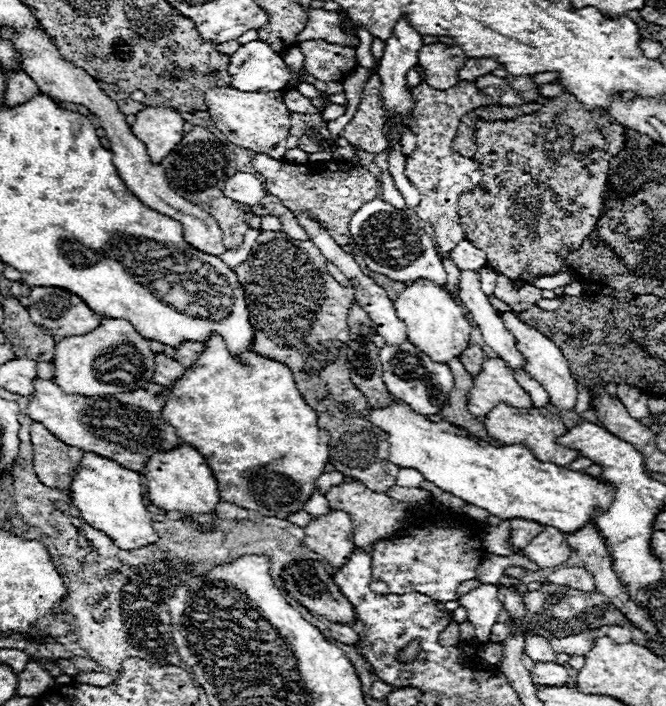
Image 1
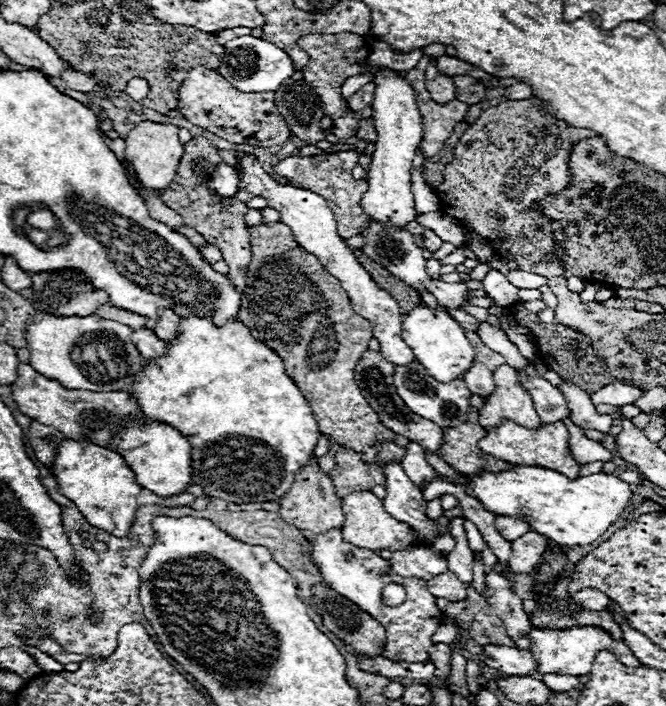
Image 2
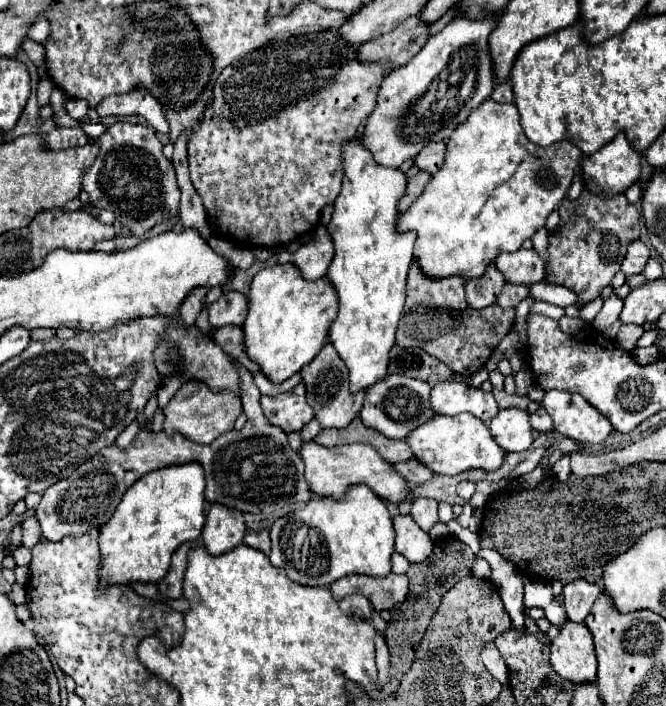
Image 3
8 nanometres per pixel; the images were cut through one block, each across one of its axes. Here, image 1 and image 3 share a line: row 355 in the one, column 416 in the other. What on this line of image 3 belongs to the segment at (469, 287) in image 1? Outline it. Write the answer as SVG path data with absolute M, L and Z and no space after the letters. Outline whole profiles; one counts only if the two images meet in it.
M418 496L412 500L412 510L410 510L410 516L416 520L416 524L424 530L430 530L436 520L438 520L438 510L436 510L438 502L432 500L432 498L424 498L424 496Z

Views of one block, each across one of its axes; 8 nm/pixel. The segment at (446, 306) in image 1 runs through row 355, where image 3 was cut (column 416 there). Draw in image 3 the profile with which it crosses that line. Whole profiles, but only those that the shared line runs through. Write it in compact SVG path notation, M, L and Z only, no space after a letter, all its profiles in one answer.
M436 414L428 422L414 428L408 434L406 444L410 446L414 460L422 462L436 474L448 474L448 476L460 474L470 468L496 470L504 460L504 450L494 442L490 428L472 414L456 414L456 416Z

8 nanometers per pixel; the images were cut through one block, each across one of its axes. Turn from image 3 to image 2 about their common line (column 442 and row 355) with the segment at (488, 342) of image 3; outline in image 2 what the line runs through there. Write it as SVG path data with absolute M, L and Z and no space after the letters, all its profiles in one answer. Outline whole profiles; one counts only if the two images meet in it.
M286 224L248 226L248 232L252 262L238 320L284 360L286 374L314 408L318 430L342 448L362 452L366 462L374 462L374 444L380 438L392 440L392 430L378 420L354 380L354 368L372 338L370 322L352 310L338 278L330 276L314 254L298 246Z

